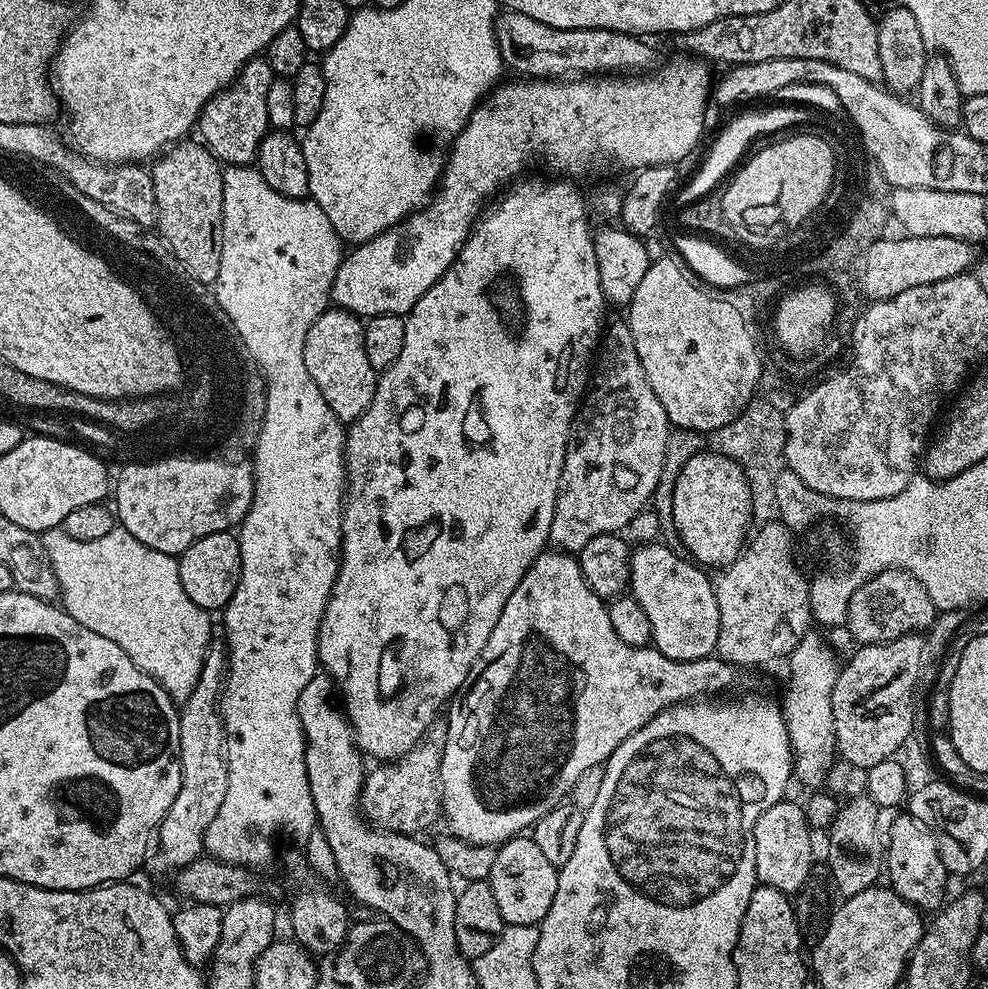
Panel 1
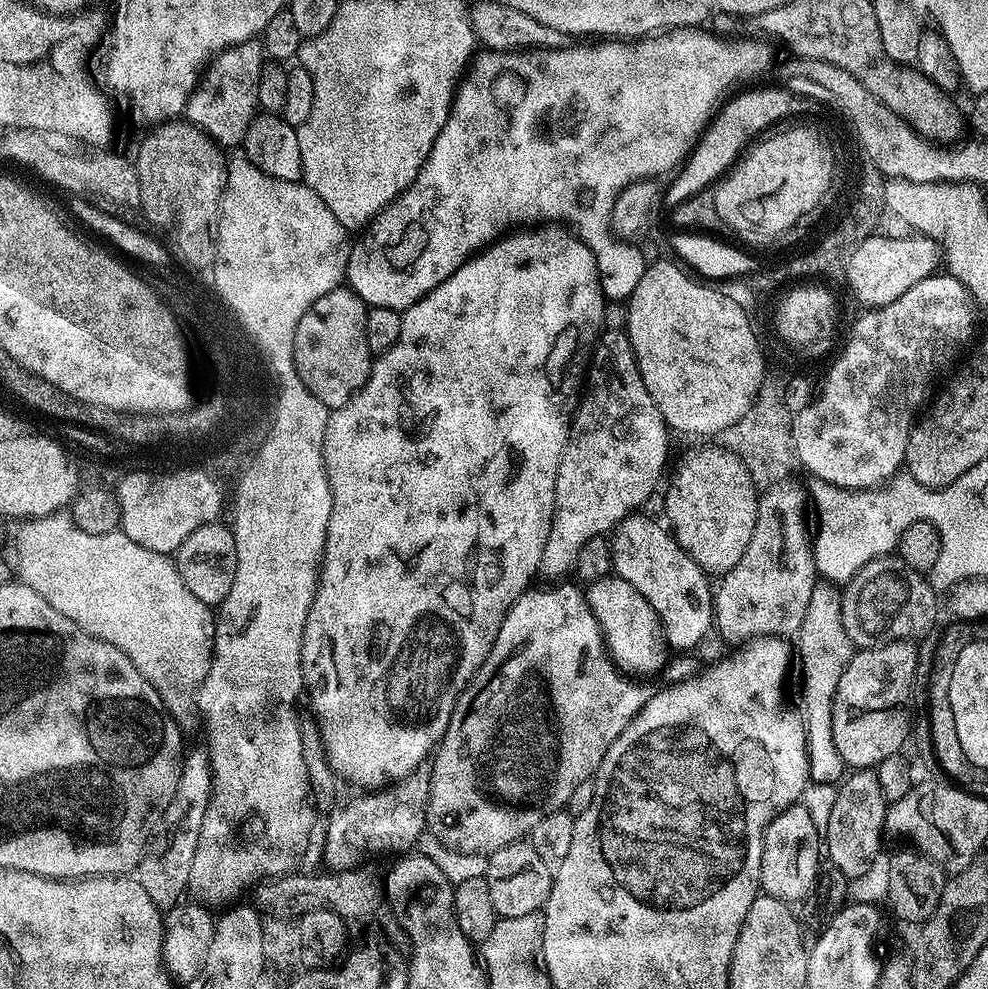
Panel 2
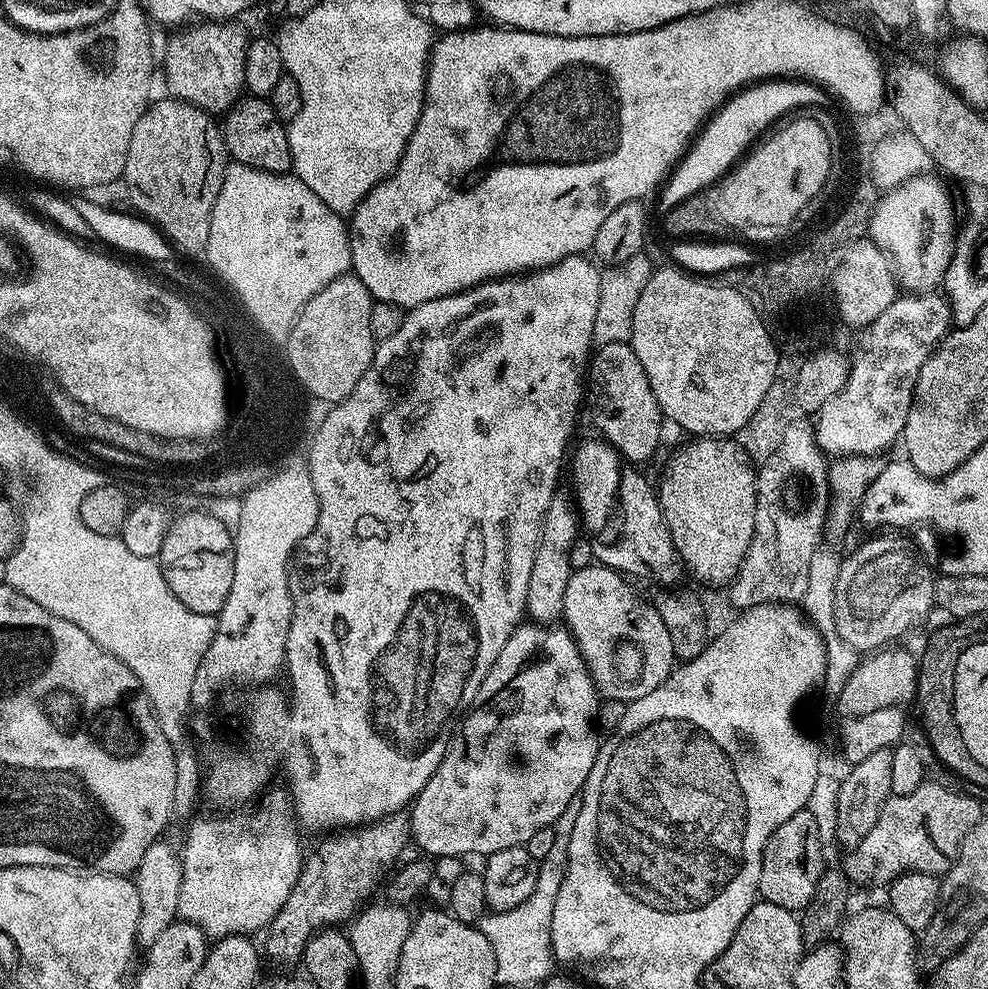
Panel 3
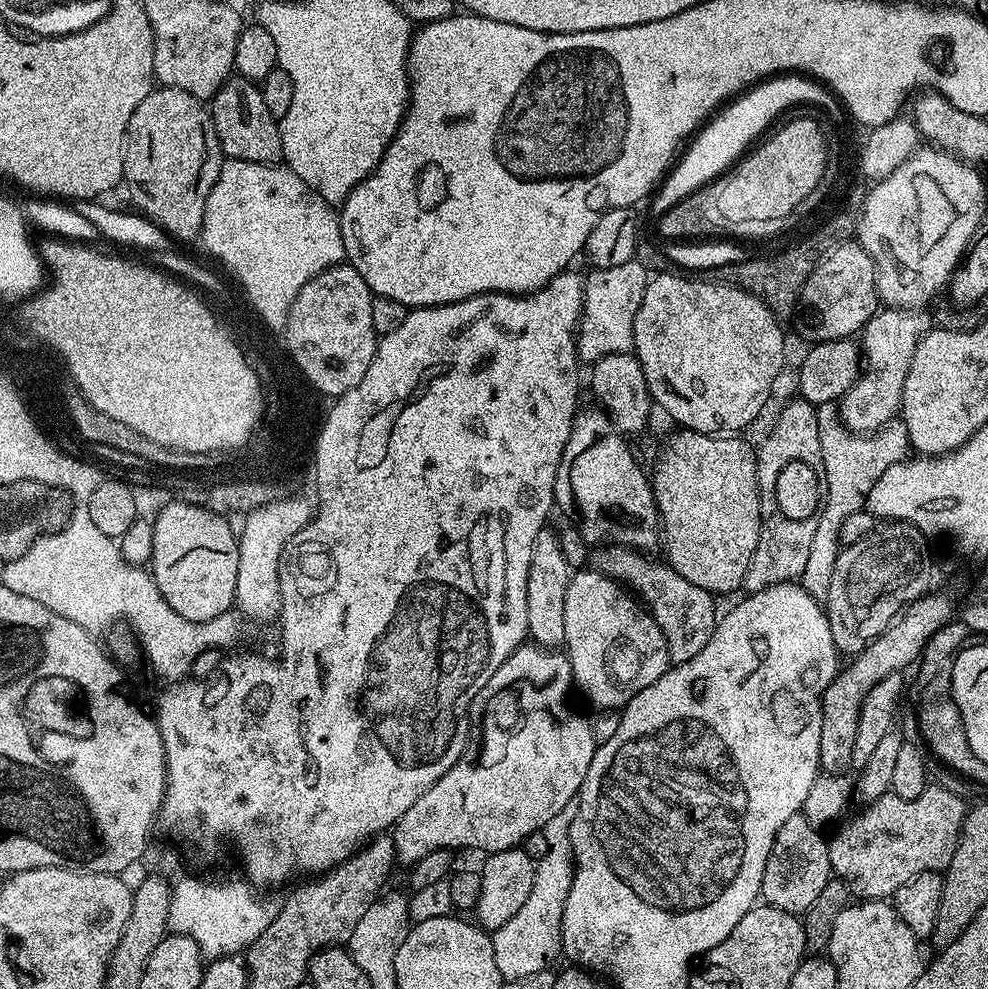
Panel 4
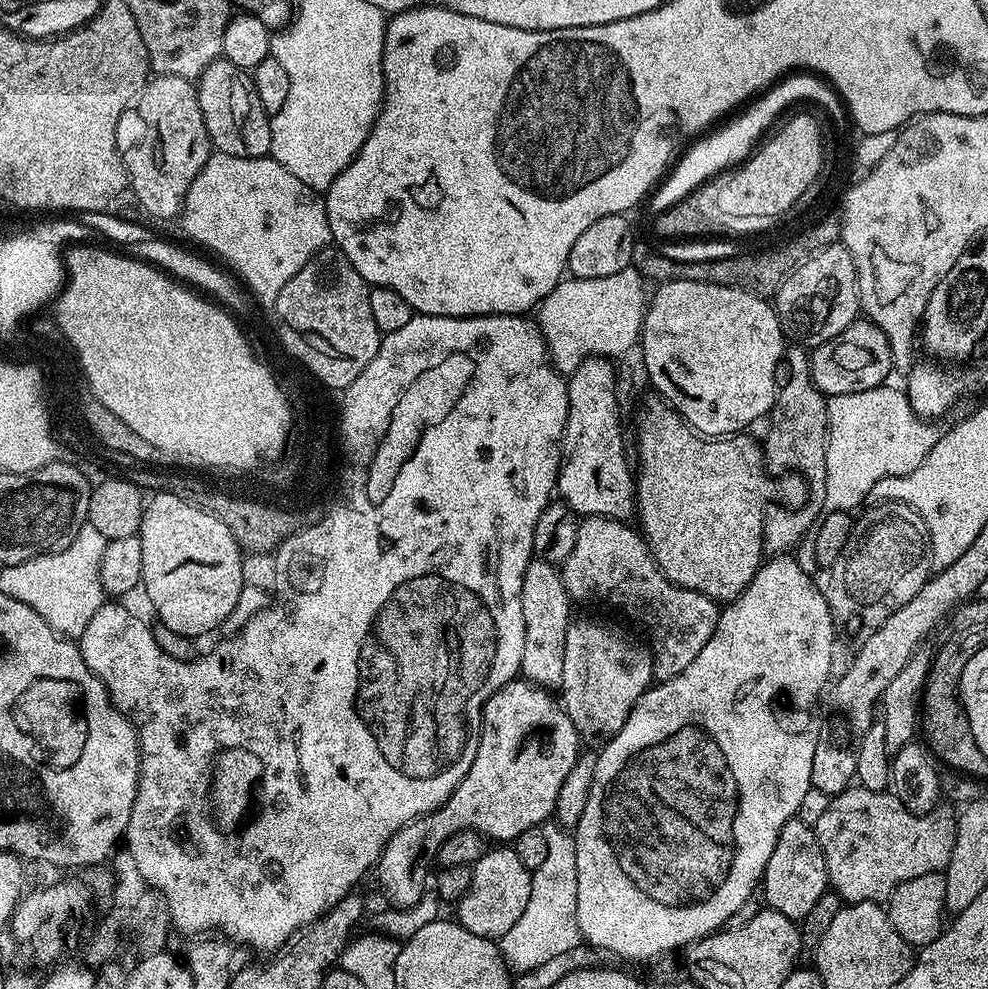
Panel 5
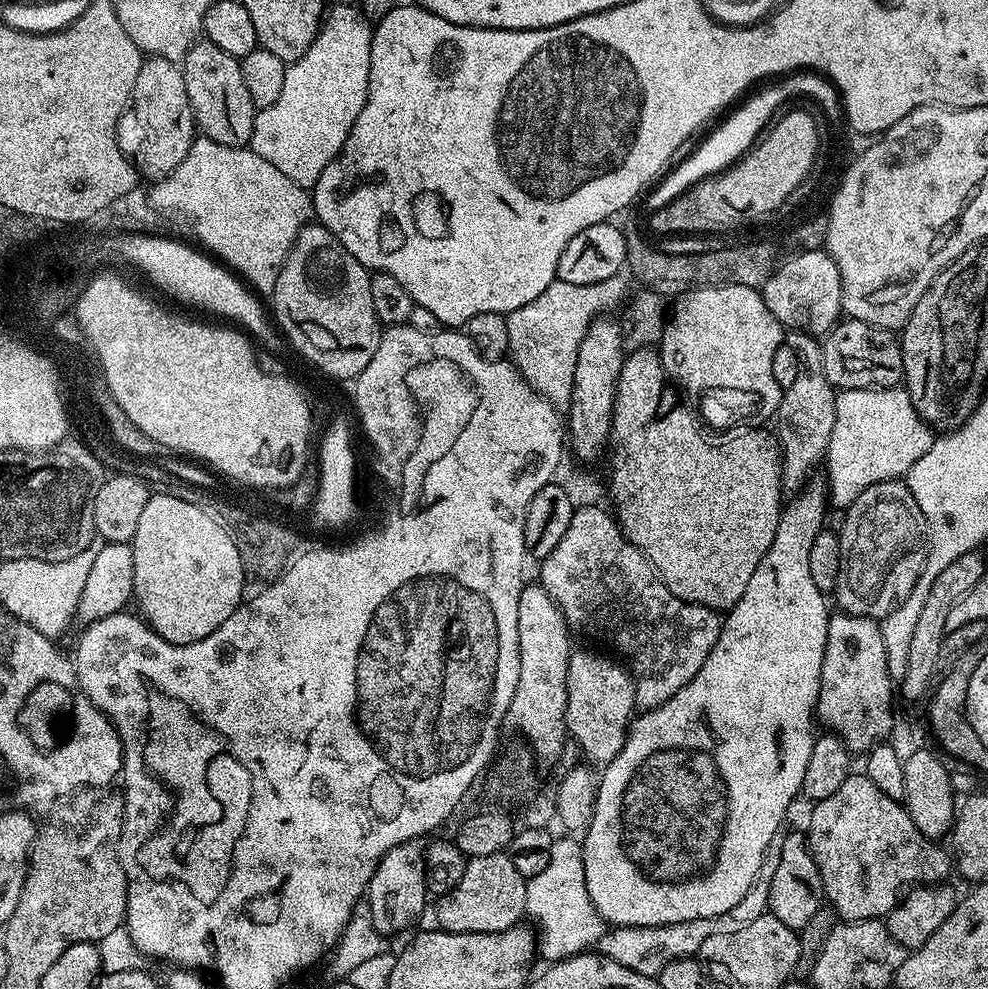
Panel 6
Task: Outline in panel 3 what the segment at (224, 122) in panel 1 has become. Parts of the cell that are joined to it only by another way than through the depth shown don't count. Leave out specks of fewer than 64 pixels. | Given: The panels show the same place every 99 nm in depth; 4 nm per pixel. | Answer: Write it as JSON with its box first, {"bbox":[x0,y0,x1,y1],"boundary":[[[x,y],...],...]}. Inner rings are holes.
{"bbox":[164,22,250,114],"boundary":[[[200,22],[197,25],[188,34],[174,39],[164,52],[167,95],[185,100],[209,114],[227,114],[245,91],[244,71],[250,35],[240,22]]]}

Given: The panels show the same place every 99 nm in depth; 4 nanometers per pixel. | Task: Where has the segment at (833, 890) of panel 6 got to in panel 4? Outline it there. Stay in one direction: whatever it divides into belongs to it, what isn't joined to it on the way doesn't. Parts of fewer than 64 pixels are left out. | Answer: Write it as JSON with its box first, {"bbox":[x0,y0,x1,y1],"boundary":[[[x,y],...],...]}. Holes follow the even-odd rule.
{"bbox":[828,786,966,900],"boundary":[[[937,786],[924,788],[922,794],[918,794],[918,798],[913,800],[903,800],[891,794],[873,800],[871,804],[861,807],[859,809],[861,812],[853,820],[845,819],[835,829],[837,832],[830,836],[828,857],[832,863],[833,873],[848,885],[849,893],[853,897],[883,900],[895,896],[898,886],[906,886],[906,882],[910,882],[910,878],[918,874],[947,869],[960,841],[960,831],[966,815],[964,802],[966,802],[964,796]]]}

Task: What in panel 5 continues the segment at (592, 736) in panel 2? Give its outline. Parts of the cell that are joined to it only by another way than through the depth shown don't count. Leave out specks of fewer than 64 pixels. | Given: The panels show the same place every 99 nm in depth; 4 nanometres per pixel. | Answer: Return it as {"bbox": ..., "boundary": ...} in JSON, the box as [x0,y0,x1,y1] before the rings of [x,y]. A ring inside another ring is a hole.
{"bbox":[374,678,580,909],"boundary":[[[523,678],[502,685],[484,704],[484,722],[480,730],[478,754],[466,778],[458,782],[444,805],[402,826],[402,830],[398,830],[398,834],[394,834],[394,838],[390,838],[390,842],[382,850],[374,876],[380,879],[380,888],[389,900],[387,903],[393,909],[410,908],[423,898],[426,893],[424,879],[427,878],[428,871],[429,876],[433,871],[438,850],[442,842],[450,838],[450,834],[471,828],[489,841],[496,840],[492,842],[515,842],[526,830],[540,828],[545,823],[543,820],[555,810],[568,775],[576,768],[580,743],[580,731],[574,726],[574,722],[570,722],[561,701],[549,689]]]}

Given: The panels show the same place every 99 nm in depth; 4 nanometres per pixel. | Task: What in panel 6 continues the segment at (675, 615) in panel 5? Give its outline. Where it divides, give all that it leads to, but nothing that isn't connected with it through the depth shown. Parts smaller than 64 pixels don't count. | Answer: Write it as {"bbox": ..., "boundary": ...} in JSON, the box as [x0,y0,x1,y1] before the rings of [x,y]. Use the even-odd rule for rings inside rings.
{"bbox":[538,506,722,708],"boundary":[[[595,506],[573,511],[570,527],[566,534],[562,534],[562,542],[550,550],[545,560],[539,561],[538,583],[554,598],[558,610],[568,621],[569,633],[576,635],[577,632],[588,640],[597,640],[613,648],[608,649],[613,653],[620,652],[619,659],[626,662],[632,683],[636,686],[636,708],[657,708],[662,702],[674,698],[674,694],[678,694],[678,690],[698,674],[702,662],[706,662],[710,650],[714,650],[714,642],[718,642],[722,620],[713,609],[670,594],[660,573],[652,567],[644,552],[624,537],[615,515],[602,509]]]}

